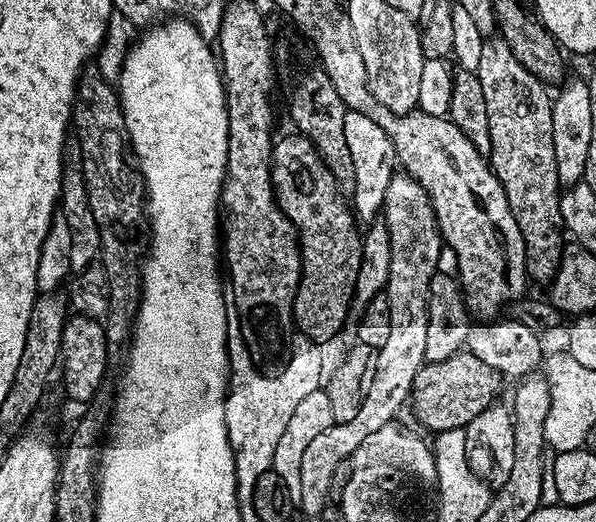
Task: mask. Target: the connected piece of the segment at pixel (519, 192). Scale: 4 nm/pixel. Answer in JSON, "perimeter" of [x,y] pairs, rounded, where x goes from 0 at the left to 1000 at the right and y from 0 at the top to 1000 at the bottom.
{"perimeter":[[[839,71],[815,73],[800,134],[810,188],[817,193],[817,232],[824,239],[820,318],[837,339],[881,464],[881,525],[909,546],[928,540],[941,498],[950,487],[950,444],[941,423],[945,360],[931,316],[931,270],[924,216],[930,184],[871,117]]]}

